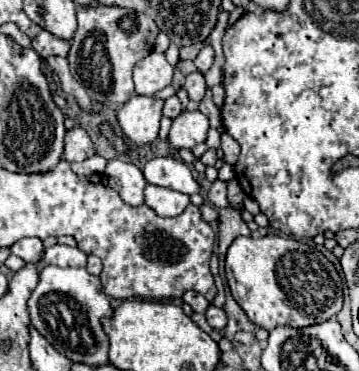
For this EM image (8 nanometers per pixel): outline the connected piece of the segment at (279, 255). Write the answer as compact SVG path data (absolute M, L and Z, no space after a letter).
M277 234L261 238L239 236L229 246L225 270L233 298L249 320L265 330L319 324L337 316L343 304L343 284L335 266L313 246L293 238Z

